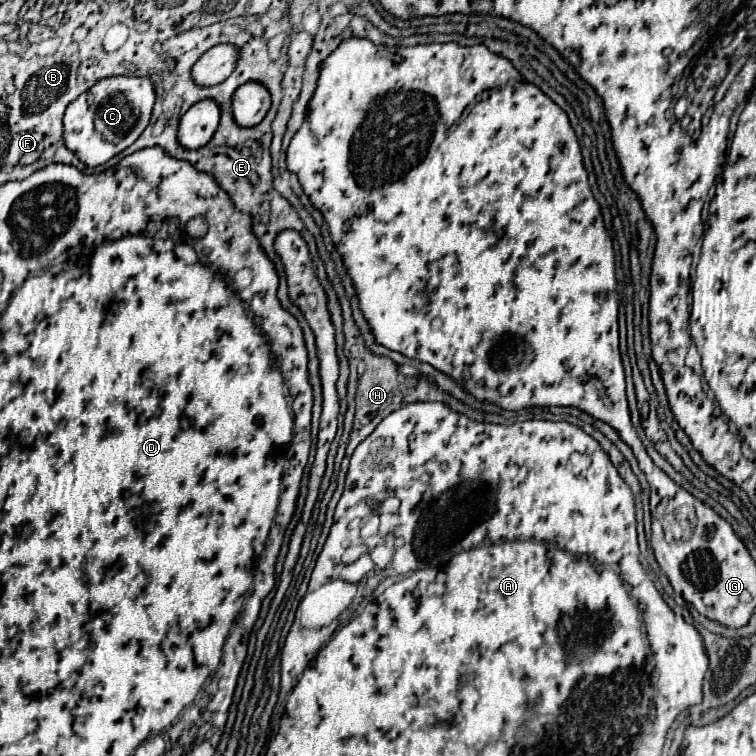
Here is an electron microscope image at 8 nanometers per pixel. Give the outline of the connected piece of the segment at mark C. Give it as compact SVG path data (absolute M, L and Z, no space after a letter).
M111 76L99 80L95 86L73 100L63 118L63 140L65 146L85 164L99 166L131 146L145 126L149 124L155 102L155 88L149 78Z

